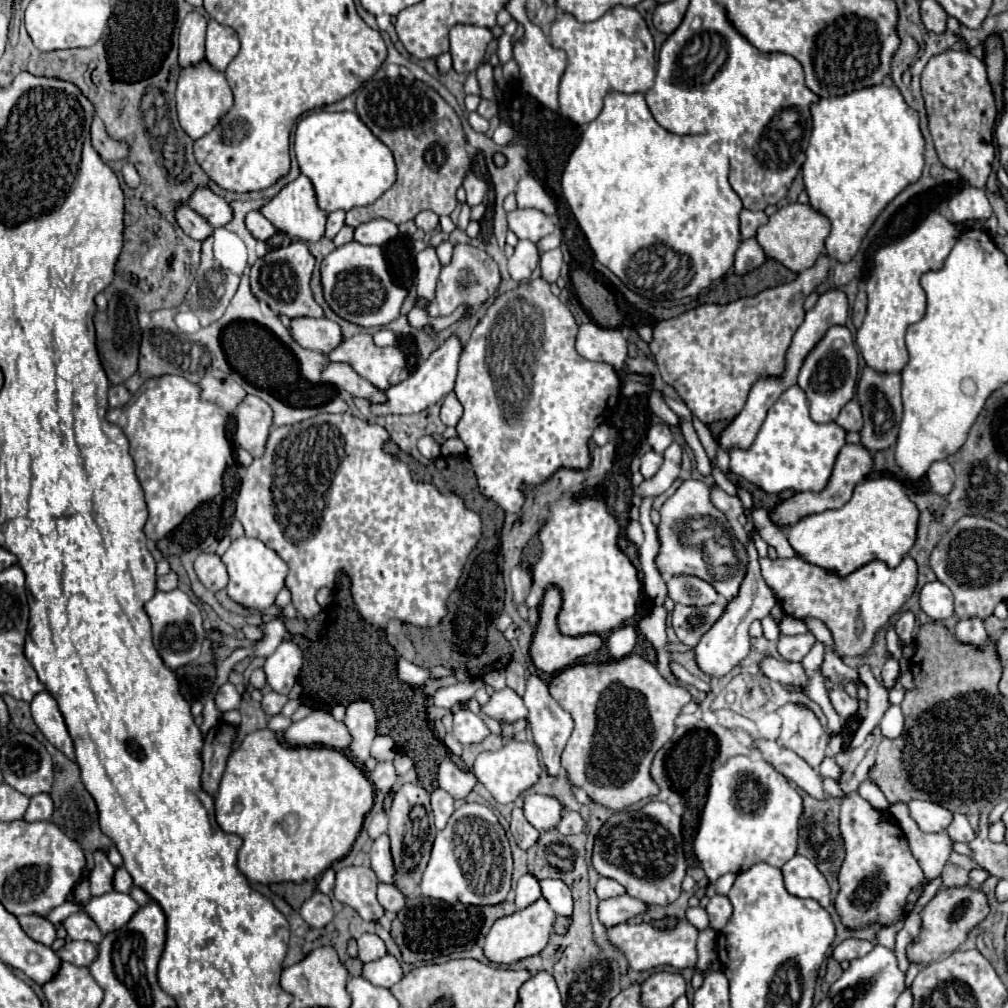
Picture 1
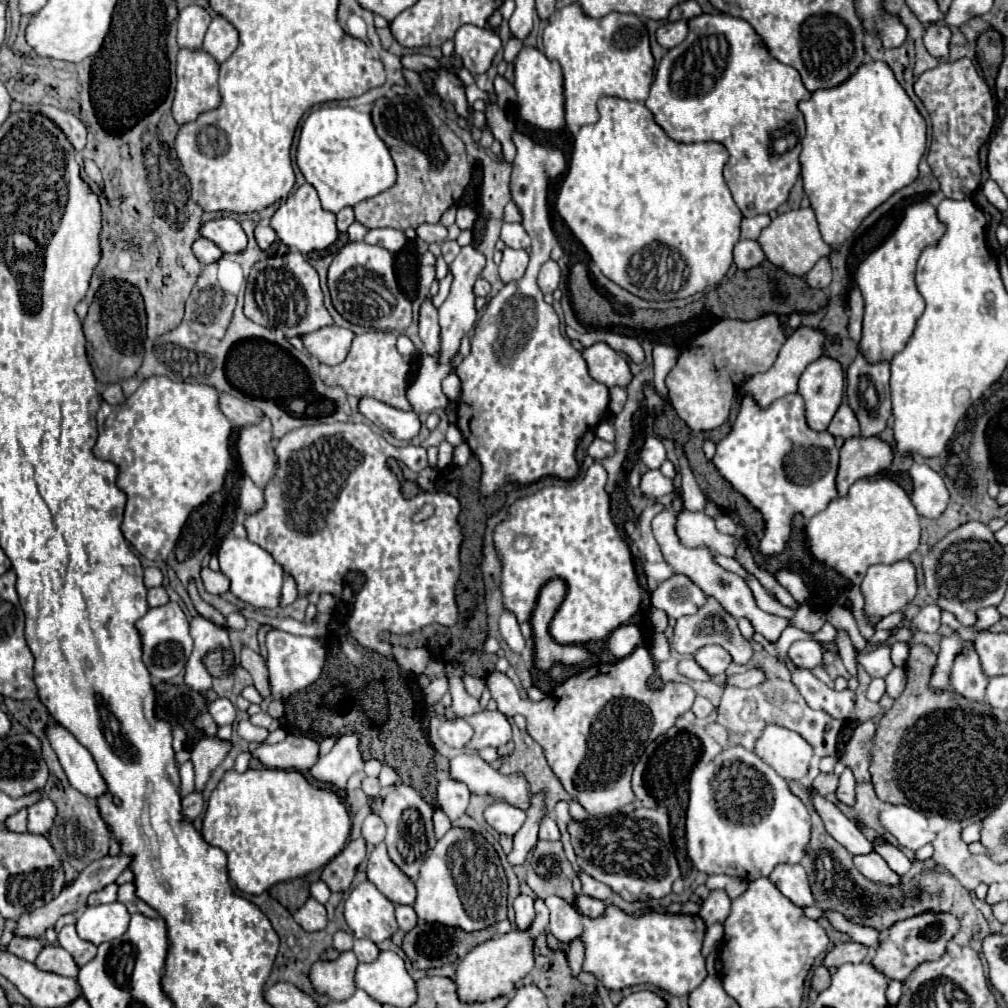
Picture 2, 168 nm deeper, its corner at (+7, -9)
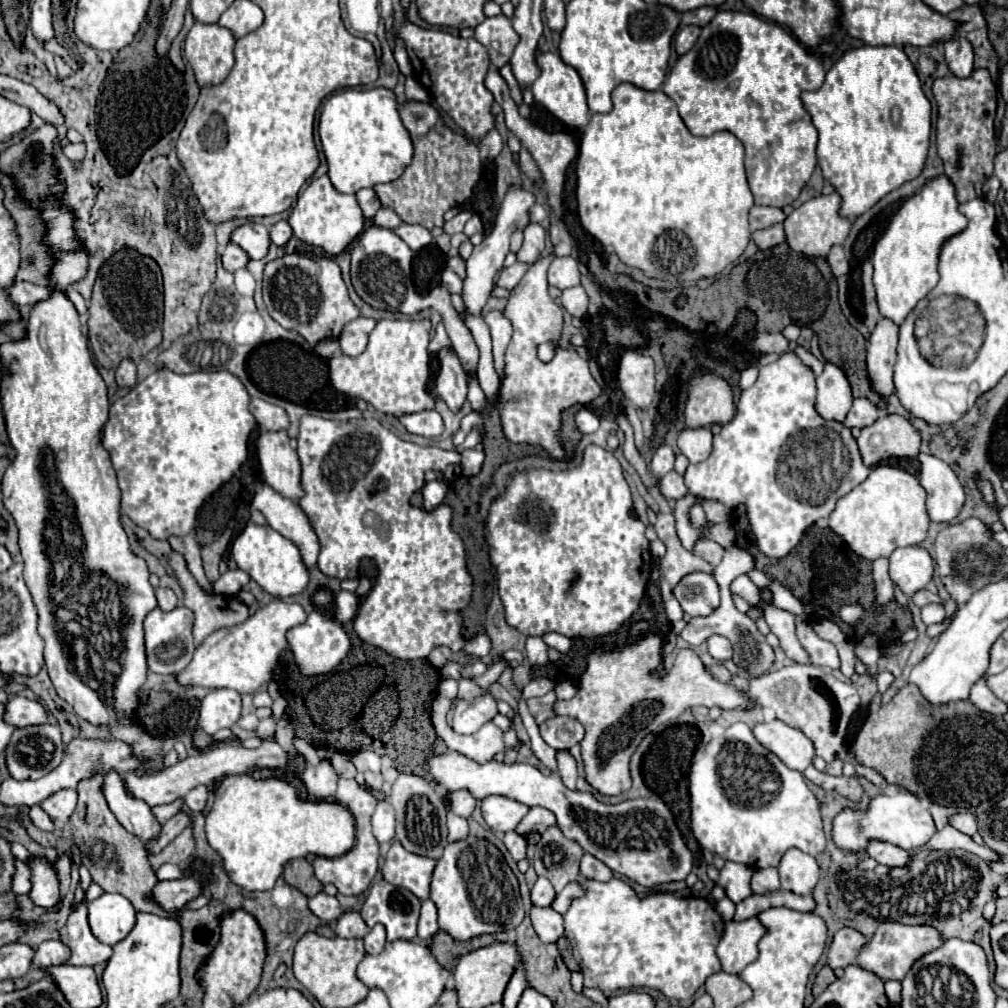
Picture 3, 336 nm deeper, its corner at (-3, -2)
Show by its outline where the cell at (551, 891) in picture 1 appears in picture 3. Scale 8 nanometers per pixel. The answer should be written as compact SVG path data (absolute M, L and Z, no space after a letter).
M611 879L609 883L579 881L585 887L585 895L573 899L569 911L563 915L565 937L573 947L573 955L583 969L585 987L597 987L607 997L615 989L631 987L653 987L659 989L669 999L689 999L713 973L721 971L721 961L715 947L721 939L721 915L703 897L675 897L673 893L653 893L643 899L621 879Z

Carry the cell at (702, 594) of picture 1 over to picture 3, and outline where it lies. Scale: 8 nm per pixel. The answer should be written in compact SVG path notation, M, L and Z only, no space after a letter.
M689 573L675 587L681 609L691 617L709 615L719 605L719 587L711 573Z

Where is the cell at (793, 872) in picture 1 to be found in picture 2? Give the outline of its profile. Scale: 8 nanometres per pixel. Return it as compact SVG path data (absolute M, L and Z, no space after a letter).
M779 864L769 880L779 888L779 892L789 898L795 906L805 908L805 906L813 906L813 894L809 888L809 880L805 874L805 868L801 864Z

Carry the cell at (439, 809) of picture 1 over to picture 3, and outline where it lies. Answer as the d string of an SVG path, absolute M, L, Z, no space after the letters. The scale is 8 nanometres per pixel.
M449 811L449 817L447 817L447 827L449 827L449 841L459 841L459 839L465 839L469 829L467 829L467 819L465 817L459 817L455 813Z

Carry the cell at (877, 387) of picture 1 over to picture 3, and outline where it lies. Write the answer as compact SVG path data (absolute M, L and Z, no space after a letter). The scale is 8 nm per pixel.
M881 319L867 339L869 381L873 381L873 389L877 389L877 393L885 393L885 399L895 391L893 367L897 357L897 339L899 327L889 319Z

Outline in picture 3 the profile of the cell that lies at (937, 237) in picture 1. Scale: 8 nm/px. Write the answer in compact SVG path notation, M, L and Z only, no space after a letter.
M941 175L939 179L929 181L921 191L909 197L897 215L891 219L883 237L875 245L873 253L873 283L877 289L879 313L885 319L891 319L895 325L901 325L905 317L915 309L915 305L927 297L927 293L937 285L937 255L941 243L963 231L967 219L957 209L957 199L951 181Z

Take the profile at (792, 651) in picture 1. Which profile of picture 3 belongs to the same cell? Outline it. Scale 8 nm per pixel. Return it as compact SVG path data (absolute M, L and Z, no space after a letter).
M805 615L797 617L797 637L801 641L801 645L805 647L805 651L809 653L811 661L819 667L829 667L829 669L839 669L839 657L837 657L837 649L833 643L821 639L811 623L807 621Z

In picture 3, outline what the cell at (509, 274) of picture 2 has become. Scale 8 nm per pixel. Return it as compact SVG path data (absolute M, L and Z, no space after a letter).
M529 223L525 227L525 241L517 253L517 261L521 263L535 263L545 249L545 229L537 223Z

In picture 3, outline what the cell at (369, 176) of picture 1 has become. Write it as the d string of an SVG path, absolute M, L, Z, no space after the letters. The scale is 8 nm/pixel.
M375 87L365 91L345 89L325 99L319 117L319 137L327 159L327 175L339 193L357 193L365 187L391 183L411 163L413 143L403 127L393 91Z

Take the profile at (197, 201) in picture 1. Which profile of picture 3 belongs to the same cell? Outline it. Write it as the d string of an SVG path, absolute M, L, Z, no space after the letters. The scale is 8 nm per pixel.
M249 221L233 231L231 241L237 243L251 259L261 259L269 249L269 231L267 227Z

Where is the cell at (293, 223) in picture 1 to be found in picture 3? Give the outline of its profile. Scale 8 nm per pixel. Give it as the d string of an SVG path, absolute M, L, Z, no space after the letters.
M327 175L313 179L309 183L309 187L299 195L297 203L293 205L293 211L287 221L297 239L313 247L323 247L331 255L339 255L363 231L363 225L365 225L365 219L363 219L361 207L357 205L355 195L337 193Z

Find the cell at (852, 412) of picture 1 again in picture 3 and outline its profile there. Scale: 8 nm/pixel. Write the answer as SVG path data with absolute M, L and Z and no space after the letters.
M857 397L857 399L853 401L853 407L851 407L851 411L847 413L847 419L843 421L843 425L849 427L849 429L853 429L853 427L863 429L863 427L867 427L867 425L873 425L873 423L877 421L877 417L879 417L879 409L877 409L869 399Z

